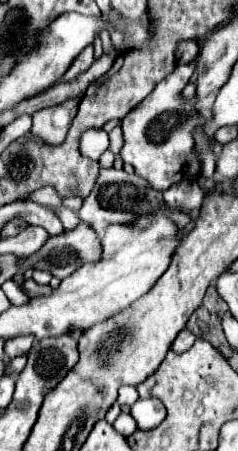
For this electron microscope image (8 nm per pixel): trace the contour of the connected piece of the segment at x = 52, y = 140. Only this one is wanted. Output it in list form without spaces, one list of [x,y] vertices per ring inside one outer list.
[[[70,99],[55,107],[47,107],[33,113],[31,133],[41,137],[47,145],[59,145],[73,121],[79,104],[78,99]]]

